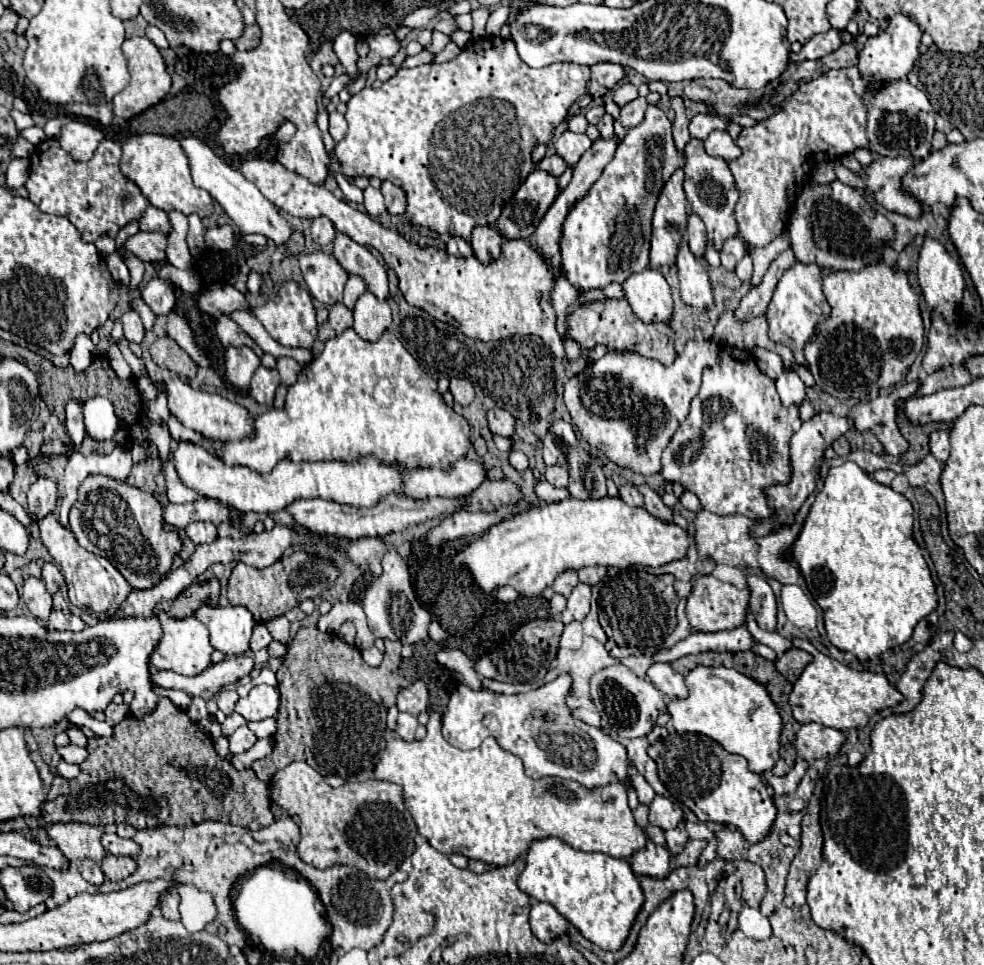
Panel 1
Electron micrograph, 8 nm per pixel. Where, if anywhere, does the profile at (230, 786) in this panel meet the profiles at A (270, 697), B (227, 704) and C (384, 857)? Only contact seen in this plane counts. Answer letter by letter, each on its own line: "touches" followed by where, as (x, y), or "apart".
A: apart
B: apart
C: touches (269, 794)

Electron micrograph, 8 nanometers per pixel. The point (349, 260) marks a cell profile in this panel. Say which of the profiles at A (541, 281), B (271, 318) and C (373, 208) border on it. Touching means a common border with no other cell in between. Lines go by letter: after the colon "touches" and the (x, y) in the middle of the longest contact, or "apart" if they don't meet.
A: touches (352, 239)
B: apart
C: apart

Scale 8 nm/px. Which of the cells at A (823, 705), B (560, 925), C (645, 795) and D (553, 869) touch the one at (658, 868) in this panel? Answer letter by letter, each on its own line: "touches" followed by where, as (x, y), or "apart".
A: apart
B: apart
C: apart
D: touches (631, 867)

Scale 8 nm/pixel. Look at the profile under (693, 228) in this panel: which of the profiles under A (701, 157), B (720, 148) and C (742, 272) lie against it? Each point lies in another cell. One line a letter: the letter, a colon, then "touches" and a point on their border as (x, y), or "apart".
A: touches (703, 223)
B: apart
C: apart

